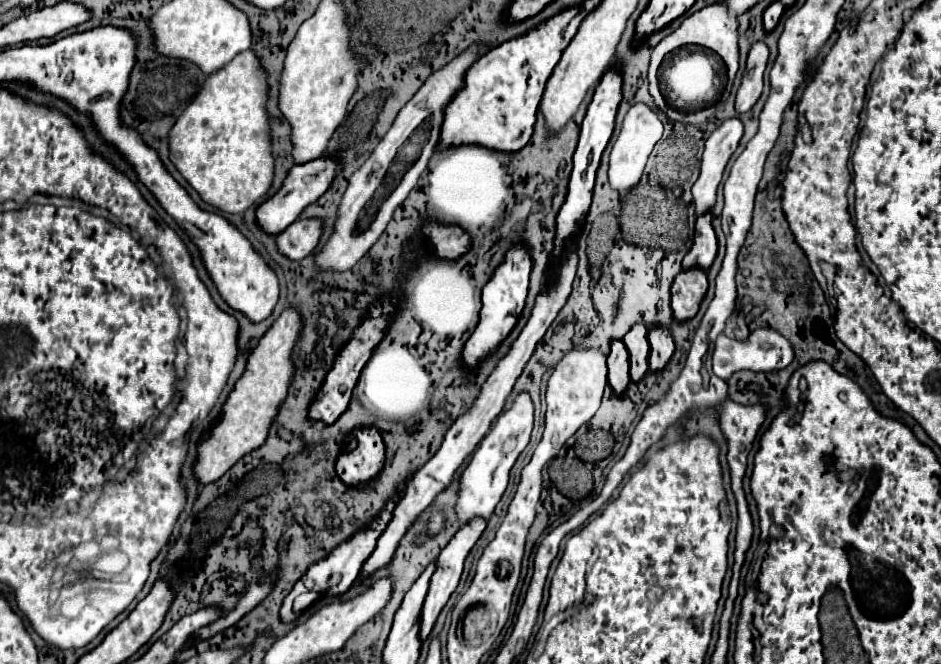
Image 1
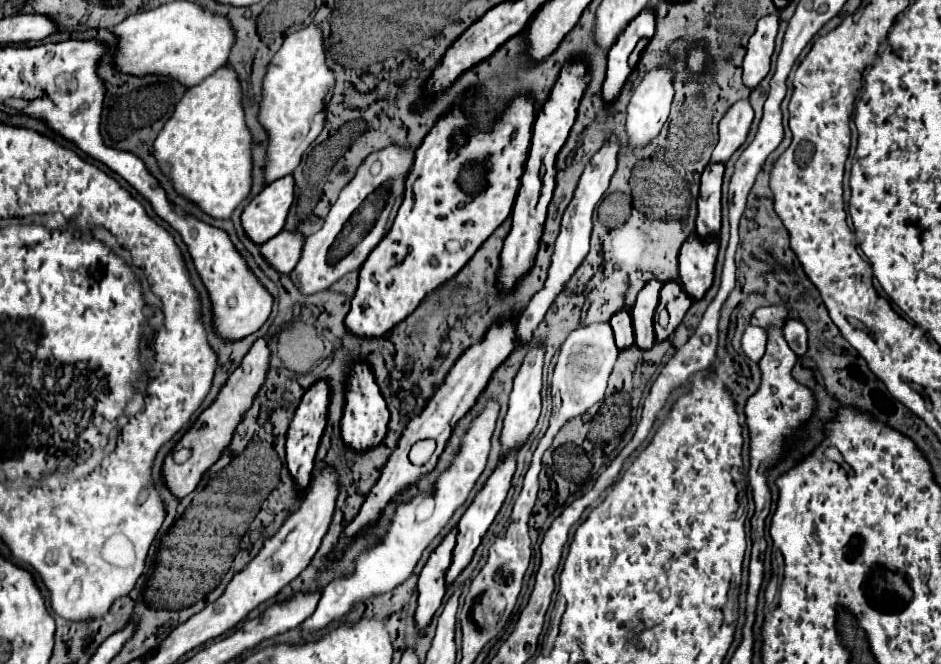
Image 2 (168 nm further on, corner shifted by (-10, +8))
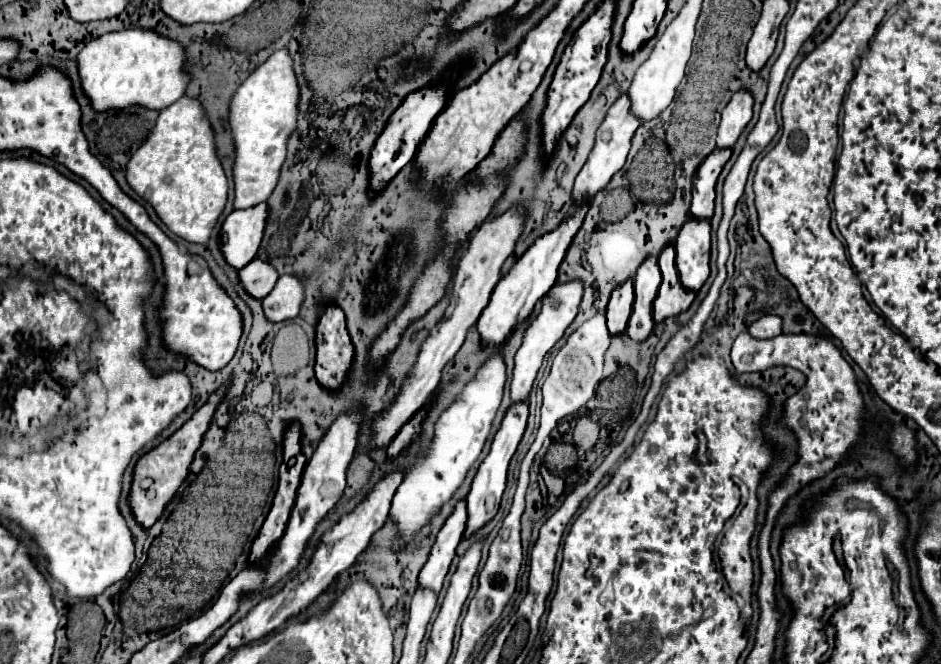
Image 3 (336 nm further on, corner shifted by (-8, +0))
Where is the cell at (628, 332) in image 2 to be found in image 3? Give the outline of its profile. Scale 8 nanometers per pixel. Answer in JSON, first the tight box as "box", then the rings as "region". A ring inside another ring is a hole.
{"box":[606,280,634,336],"region":[[[626,280],[612,290],[608,306],[606,306],[608,330],[612,336],[622,334],[626,330],[626,322],[628,322],[630,312],[632,312],[632,302],[634,302],[632,280]]]}

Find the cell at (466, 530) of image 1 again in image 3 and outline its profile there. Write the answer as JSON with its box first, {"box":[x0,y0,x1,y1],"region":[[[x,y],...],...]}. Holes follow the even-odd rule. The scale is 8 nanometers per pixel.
{"box":[464,400,528,536],"region":[[[526,400],[522,404],[512,404],[506,410],[502,426],[498,428],[498,432],[496,432],[496,436],[492,440],[490,452],[482,460],[482,464],[480,464],[476,476],[474,476],[472,488],[470,488],[468,496],[466,496],[466,502],[468,502],[468,526],[466,526],[464,536],[470,536],[474,530],[478,530],[480,526],[484,526],[488,520],[494,518],[494,514],[498,510],[498,504],[500,504],[500,498],[502,498],[502,492],[504,492],[504,486],[506,486],[506,470],[508,470],[510,458],[516,452],[516,446],[518,446],[518,442],[520,442],[520,438],[524,434],[526,418],[528,418],[528,402]]]}

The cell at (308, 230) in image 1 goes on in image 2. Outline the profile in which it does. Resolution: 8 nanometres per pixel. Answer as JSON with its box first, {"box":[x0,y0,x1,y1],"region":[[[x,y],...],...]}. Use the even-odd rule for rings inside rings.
{"box":[262,230,304,274],"region":[[[284,230],[278,236],[270,238],[262,244],[262,256],[282,274],[292,272],[292,268],[300,260],[300,252],[304,248],[304,234],[300,230]]]}

